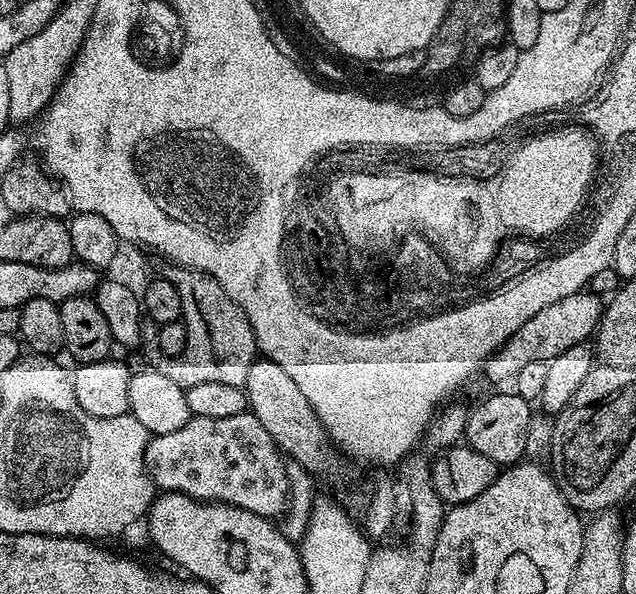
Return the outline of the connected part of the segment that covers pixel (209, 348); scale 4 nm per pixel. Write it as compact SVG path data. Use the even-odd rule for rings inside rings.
M168 265L162 275L176 286L178 297L182 297L180 313L186 329L186 349L175 357L157 354L155 370L166 373L170 381L185 389L206 381L243 387L246 373L250 373L250 365L258 355L256 338L246 313L242 313L215 277L205 271Z

